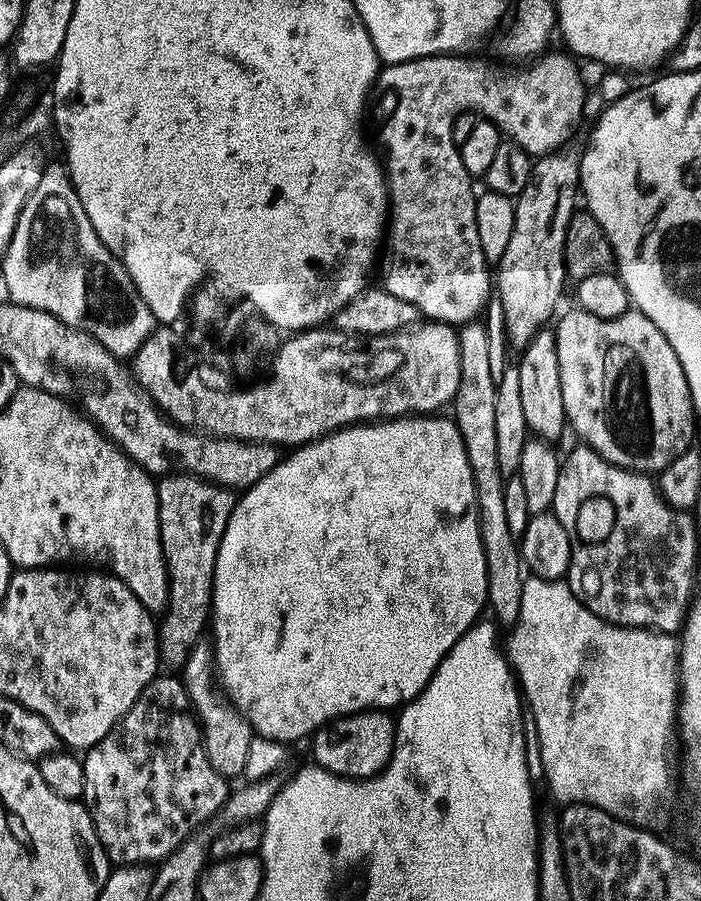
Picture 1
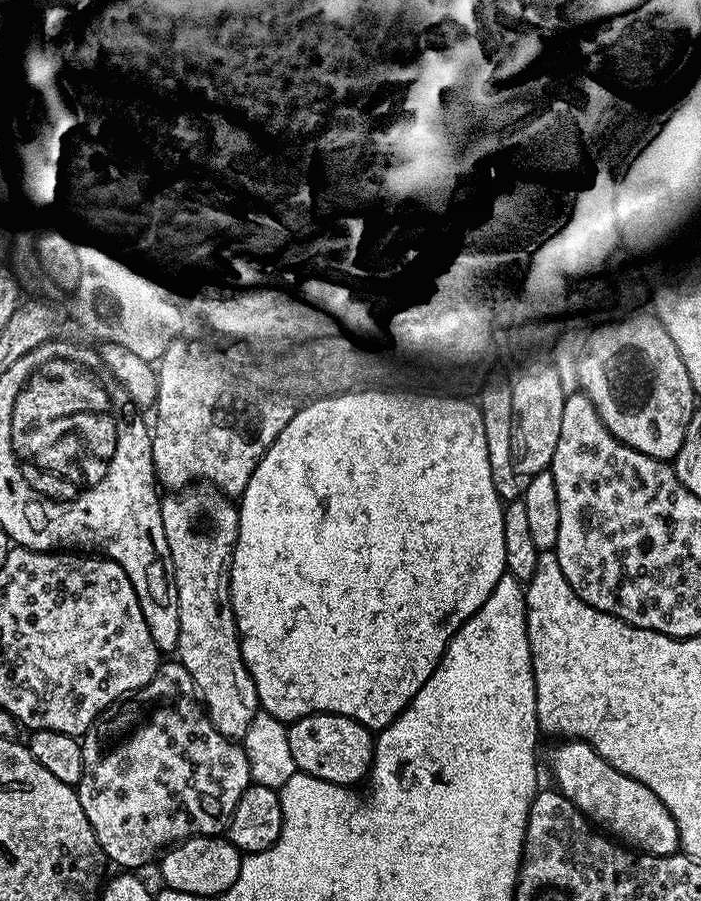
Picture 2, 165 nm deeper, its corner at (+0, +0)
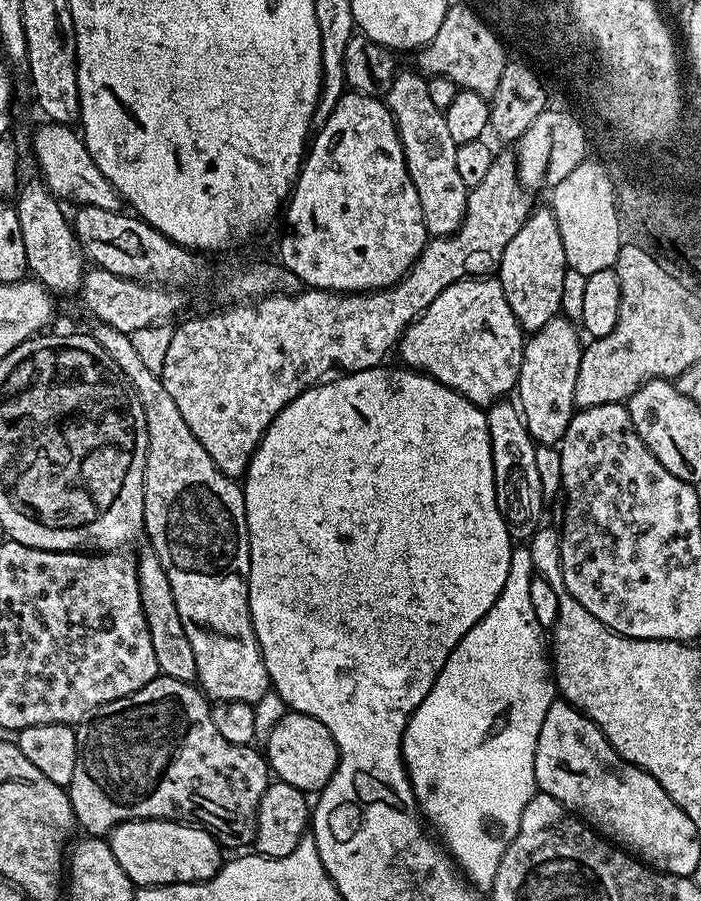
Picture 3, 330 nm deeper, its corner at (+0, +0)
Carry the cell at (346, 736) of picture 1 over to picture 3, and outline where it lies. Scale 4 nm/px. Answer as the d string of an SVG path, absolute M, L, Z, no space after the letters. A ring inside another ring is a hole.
M285 711L278 726L274 726L274 730L270 730L266 744L268 744L266 759L271 775L276 780L286 782L306 794L318 794L328 785L330 778L336 774L340 757L338 746L330 734L330 730L326 730L326 726L322 726L322 722L318 722L318 718L307 716L301 712Z

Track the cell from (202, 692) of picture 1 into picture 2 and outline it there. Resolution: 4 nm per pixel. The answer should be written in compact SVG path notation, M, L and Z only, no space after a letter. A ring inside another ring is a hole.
M188 490L183 494L170 494L160 502L160 513L162 514L162 526L166 530L166 542L170 546L170 554L174 562L174 582L178 586L178 646L175 655L178 657L178 663L184 667L190 674L190 678L194 682L197 693L211 718L213 726L224 735L228 740L237 742L243 741L246 729L250 727L250 722L254 722L256 713L261 711L260 699L258 698L258 690L254 686L254 678L250 674L250 670L246 670L246 662L242 658L242 650L240 649L240 635L236 629L236 619L234 618L234 610L232 609L232 595L230 594L230 574L232 573L232 559L234 558L234 550L238 542L238 530L240 529L240 514L235 503L226 499L221 493L215 490L204 490L208 492L192 492L196 490Z

